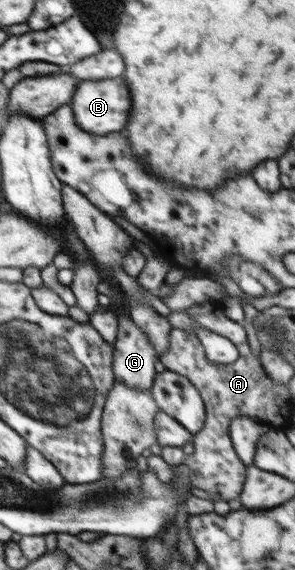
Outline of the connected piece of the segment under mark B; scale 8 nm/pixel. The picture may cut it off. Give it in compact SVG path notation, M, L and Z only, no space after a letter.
M122 77L104 79L104 81L82 81L76 87L76 93L69 103L73 109L75 122L92 135L106 135L124 130L126 117L130 113L130 93Z

